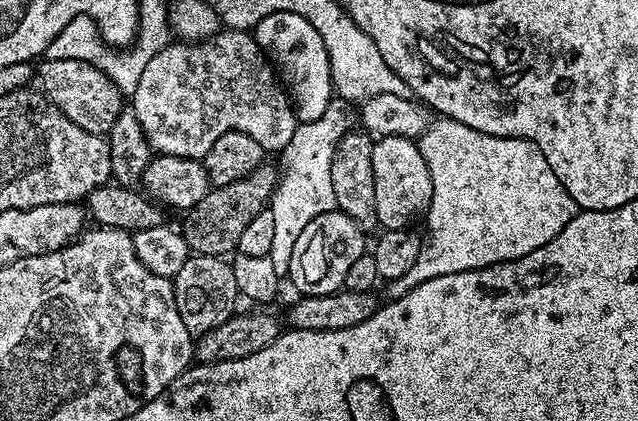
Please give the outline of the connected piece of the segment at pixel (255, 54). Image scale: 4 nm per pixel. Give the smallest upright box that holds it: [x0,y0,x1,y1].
[133,29,297,160]

